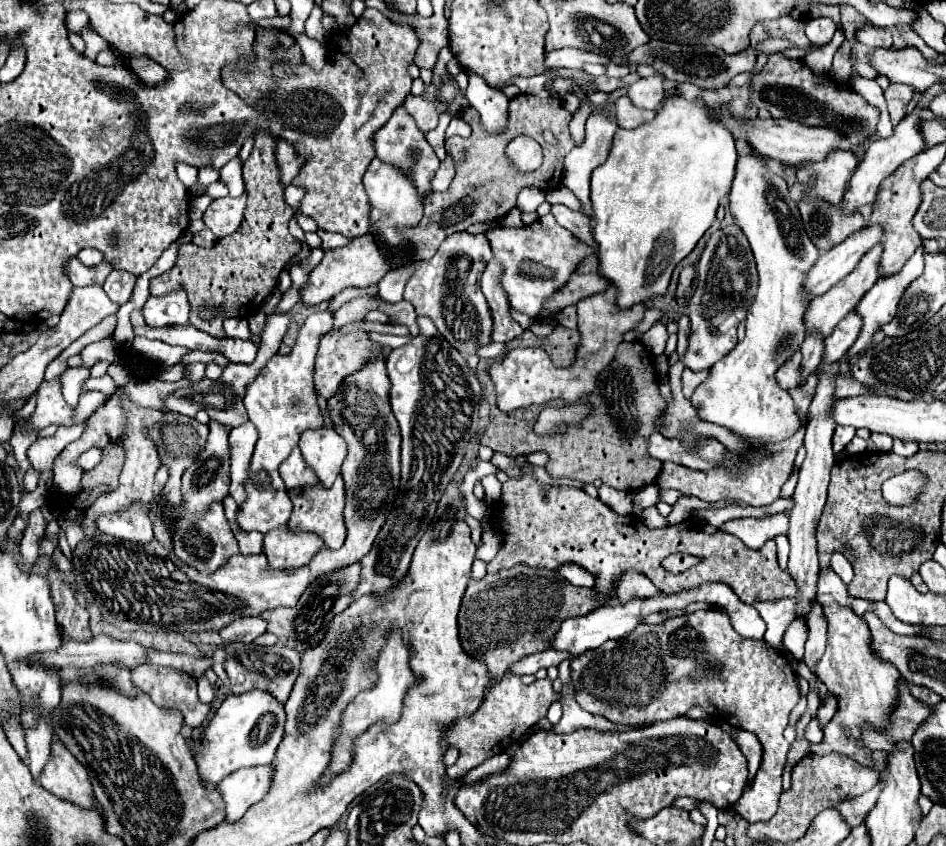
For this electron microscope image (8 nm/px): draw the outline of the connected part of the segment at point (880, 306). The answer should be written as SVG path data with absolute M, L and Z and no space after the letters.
M920 247L920 249L916 249L916 253L906 261L906 265L902 267L900 273L896 273L896 275L892 275L892 277L880 277L880 279L876 281L876 285L874 285L874 287L862 297L862 301L856 305L854 311L856 311L856 315L862 317L862 329L860 329L858 339L854 341L854 345L852 345L852 347L848 349L848 353L846 353L846 359L848 359L850 365L856 363L856 357L858 357L860 353L864 353L864 351L868 351L868 349L872 347L872 335L874 335L876 331L880 331L880 327L882 327L884 323L892 321L892 317L896 315L898 301L900 301L904 289L906 289L916 277L920 277L920 273L924 271L924 267L922 267L922 257L924 257L924 249Z

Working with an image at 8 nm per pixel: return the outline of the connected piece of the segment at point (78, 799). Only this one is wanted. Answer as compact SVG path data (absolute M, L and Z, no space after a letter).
M60 741L50 745L50 759L40 773L40 785L60 799L72 801L84 809L92 809L94 793L88 771Z

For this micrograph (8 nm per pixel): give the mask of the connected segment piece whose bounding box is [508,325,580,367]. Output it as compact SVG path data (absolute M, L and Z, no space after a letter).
M556 325L550 337L536 337L532 331L524 331L520 337L508 343L508 347L542 347L556 367L570 367L574 363L576 345L580 341L580 333L574 329L564 329Z

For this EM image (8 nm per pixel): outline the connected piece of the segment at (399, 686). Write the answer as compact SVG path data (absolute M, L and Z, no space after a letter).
M394 633L394 635L388 639L384 651L380 653L380 657L378 657L378 661L376 661L376 667L378 667L378 673L380 673L378 685L376 685L374 689L370 689L370 691L360 693L360 695L348 705L348 709L344 711L344 719L342 719L342 723L340 723L340 727L338 727L338 733L340 733L340 735L338 735L338 741L336 741L336 745L334 745L334 749L332 749L332 763L328 765L328 769L326 769L326 773L324 773L324 781L332 779L336 773L340 773L342 769L348 767L348 763L352 761L352 741L354 741L360 733L364 733L372 723L376 723L376 721L396 723L396 721L400 719L402 699L404 699L408 687L416 681L416 677L414 677L414 673L412 673L412 669L410 669L410 665L408 665L408 649L404 647L404 643L402 643L402 639L400 639L400 633Z

